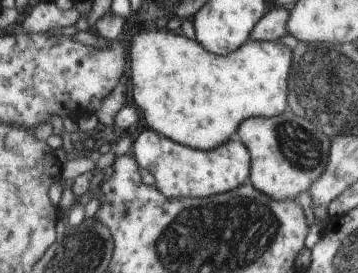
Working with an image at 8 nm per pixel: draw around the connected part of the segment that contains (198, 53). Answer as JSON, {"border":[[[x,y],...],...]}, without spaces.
{"border":[[[139,29],[132,40],[127,43],[128,48],[128,65],[131,73],[131,95],[135,105],[143,111],[143,117],[151,130],[155,133],[163,134],[163,137],[169,137],[181,145],[193,147],[193,149],[217,149],[219,145],[226,144],[231,139],[231,133],[235,133],[241,127],[243,121],[251,117],[275,117],[281,115],[287,109],[287,87],[289,87],[289,71],[293,68],[294,55],[291,55],[291,49],[280,40],[273,41],[247,41],[241,48],[227,55],[211,53],[199,41],[187,38],[183,33],[171,32],[169,29],[156,29],[147,31]]]}

